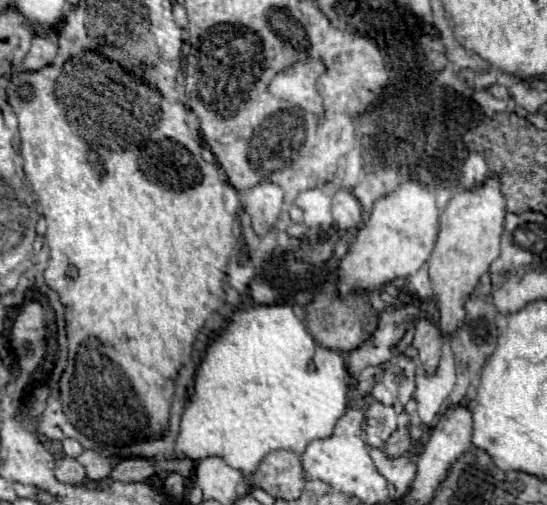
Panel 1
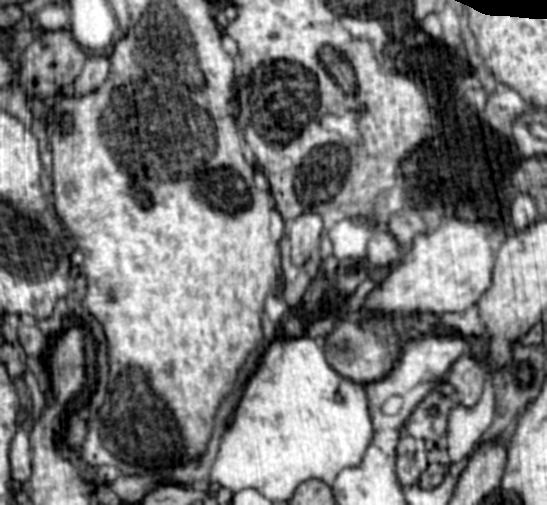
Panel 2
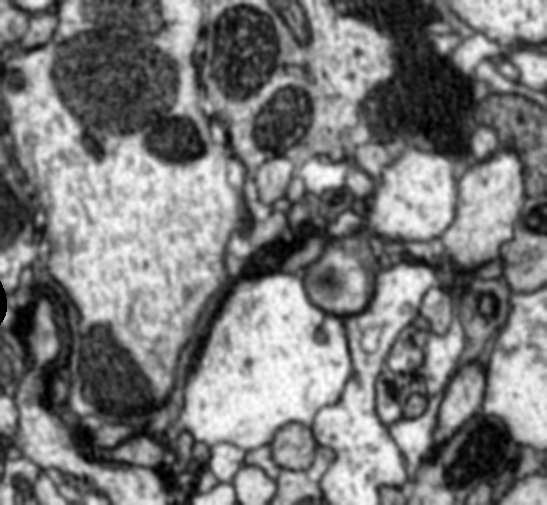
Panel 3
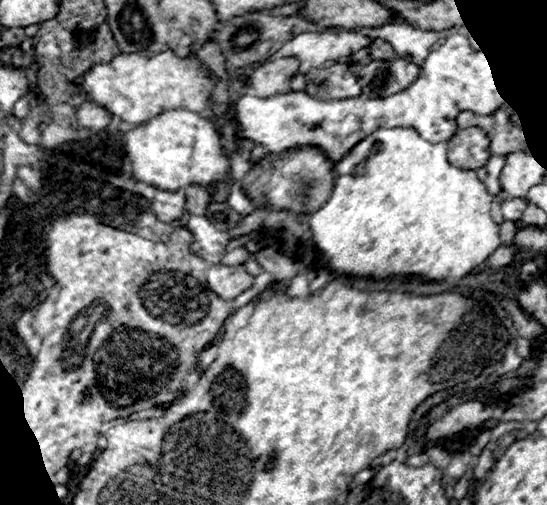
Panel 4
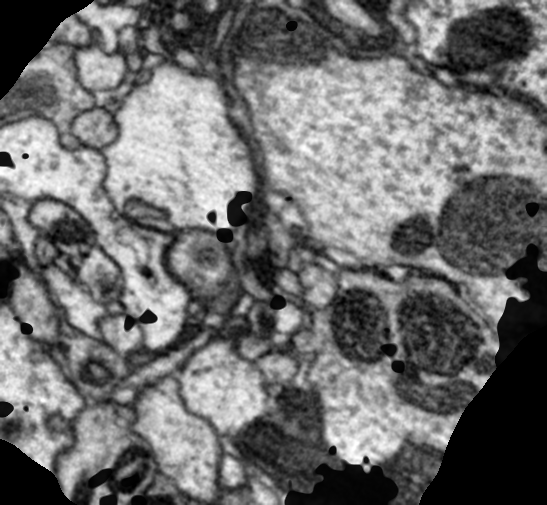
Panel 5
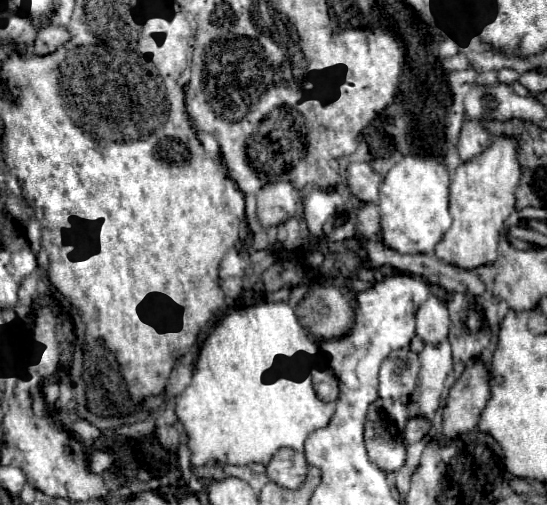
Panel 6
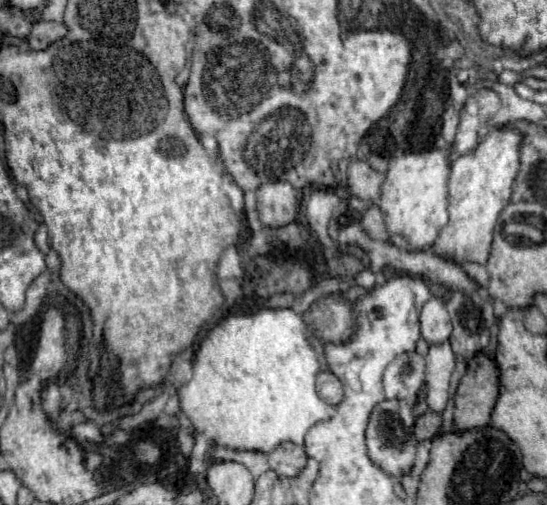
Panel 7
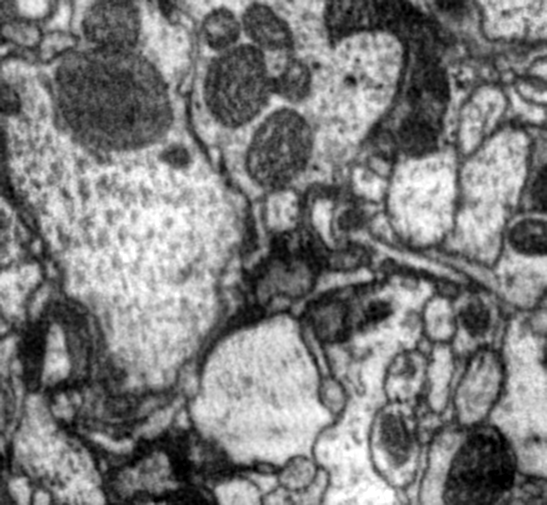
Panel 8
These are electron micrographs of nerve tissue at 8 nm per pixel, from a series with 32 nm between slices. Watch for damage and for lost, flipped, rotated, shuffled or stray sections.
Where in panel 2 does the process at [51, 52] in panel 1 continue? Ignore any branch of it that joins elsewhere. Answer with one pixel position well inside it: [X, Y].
[95, 74]

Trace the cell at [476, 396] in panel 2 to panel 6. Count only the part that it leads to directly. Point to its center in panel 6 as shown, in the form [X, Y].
[433, 320]

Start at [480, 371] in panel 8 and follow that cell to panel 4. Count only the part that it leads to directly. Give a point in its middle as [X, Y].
[349, 9]

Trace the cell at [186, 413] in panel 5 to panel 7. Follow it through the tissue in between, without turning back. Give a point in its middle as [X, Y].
[480, 181]

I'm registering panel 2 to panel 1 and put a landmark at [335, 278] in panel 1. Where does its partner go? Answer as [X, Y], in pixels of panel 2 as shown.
[356, 311]

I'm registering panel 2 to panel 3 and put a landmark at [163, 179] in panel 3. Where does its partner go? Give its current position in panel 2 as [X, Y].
[215, 225]

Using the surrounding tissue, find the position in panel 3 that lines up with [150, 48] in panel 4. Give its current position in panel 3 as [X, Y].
[520, 223]

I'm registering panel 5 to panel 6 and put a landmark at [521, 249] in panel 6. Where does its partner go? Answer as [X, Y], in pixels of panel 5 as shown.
[124, 452]

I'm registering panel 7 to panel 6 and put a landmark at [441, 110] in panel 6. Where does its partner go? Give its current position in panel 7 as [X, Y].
[442, 110]

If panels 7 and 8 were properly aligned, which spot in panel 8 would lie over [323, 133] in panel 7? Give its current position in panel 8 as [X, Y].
[322, 137]

